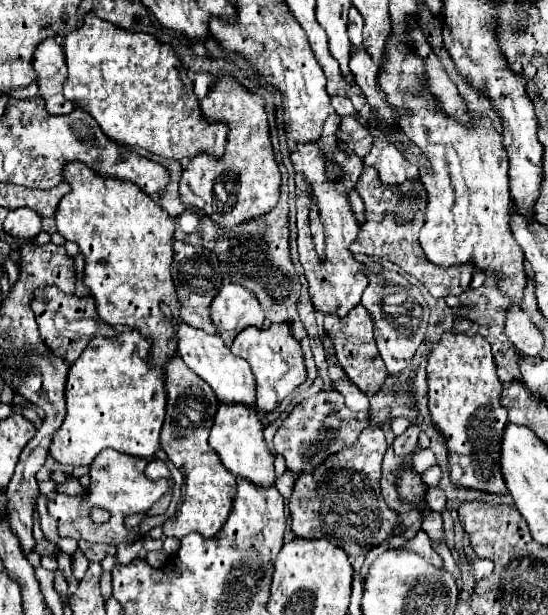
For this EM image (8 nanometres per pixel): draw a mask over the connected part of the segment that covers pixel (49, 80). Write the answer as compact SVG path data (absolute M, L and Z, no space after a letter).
M53 39L41 41L33 55L33 67L37 73L39 95L45 99L47 111L53 115L67 115L75 107L71 101L63 97L63 81L65 81L65 53L63 47Z

